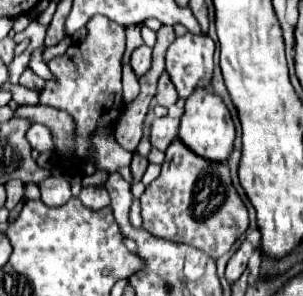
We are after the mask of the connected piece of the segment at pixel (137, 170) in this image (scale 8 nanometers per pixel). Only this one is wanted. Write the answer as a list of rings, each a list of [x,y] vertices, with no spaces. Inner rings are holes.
[[[135,151],[135,153],[133,153],[133,163],[131,163],[131,175],[133,175],[133,181],[135,181],[135,183],[141,181],[147,165],[149,165],[147,157],[143,157],[143,155],[139,155],[139,153]]]

